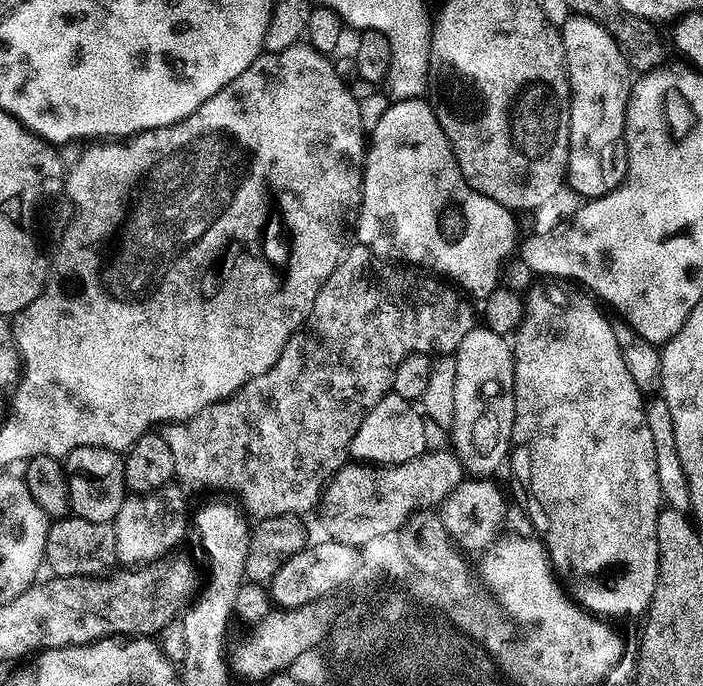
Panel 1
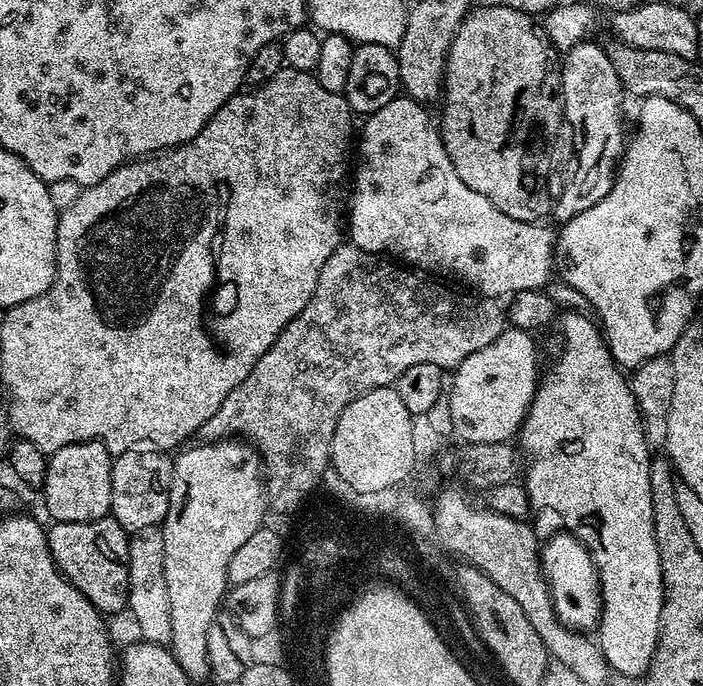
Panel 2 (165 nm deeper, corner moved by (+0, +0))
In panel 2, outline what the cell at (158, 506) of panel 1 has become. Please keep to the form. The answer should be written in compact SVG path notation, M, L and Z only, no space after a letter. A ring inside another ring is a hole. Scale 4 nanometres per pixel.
M163 531L137 532L128 541L128 608L136 619L141 641L171 645L170 594L166 594Z

